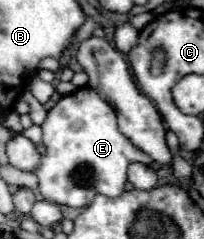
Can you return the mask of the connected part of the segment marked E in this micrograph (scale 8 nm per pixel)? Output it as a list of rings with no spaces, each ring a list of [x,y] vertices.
[[[89,86],[75,90],[73,94],[63,96],[47,114],[47,120],[41,124],[43,128],[43,144],[45,152],[41,156],[41,168],[35,172],[39,178],[39,190],[45,200],[65,206],[83,208],[89,206],[95,194],[103,196],[119,196],[127,184],[127,168],[135,162],[151,164],[149,156],[145,156],[139,148],[135,148],[117,128],[115,112],[109,108],[105,100],[97,96]]]

